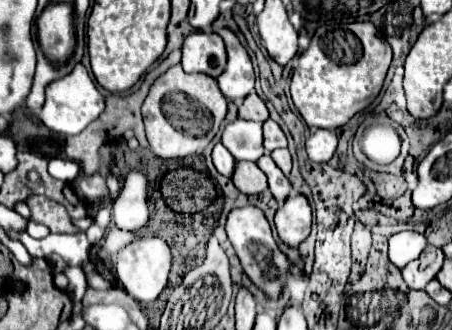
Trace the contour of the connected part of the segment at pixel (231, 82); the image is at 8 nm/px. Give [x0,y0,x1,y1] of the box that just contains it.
[215,29,255,103]

